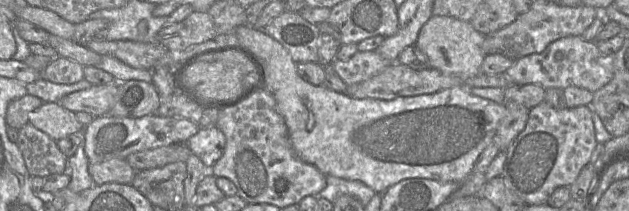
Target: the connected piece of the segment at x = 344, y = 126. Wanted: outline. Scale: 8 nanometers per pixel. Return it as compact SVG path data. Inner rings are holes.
M245 24L234 31L239 44L247 47L260 59L265 69L267 90L275 98L277 110L285 120L291 146L297 157L315 166L326 176L359 181L377 194L384 193L391 186L409 178L462 184L473 172L481 153L493 141L498 126L506 115L504 103L475 96L464 86L393 100L351 98L345 93L303 80L297 73L297 63L288 51L263 29Z

